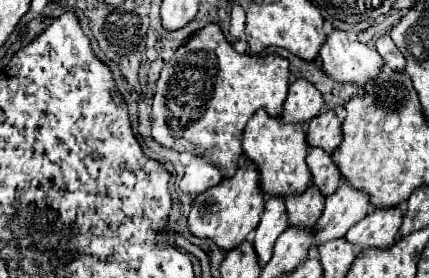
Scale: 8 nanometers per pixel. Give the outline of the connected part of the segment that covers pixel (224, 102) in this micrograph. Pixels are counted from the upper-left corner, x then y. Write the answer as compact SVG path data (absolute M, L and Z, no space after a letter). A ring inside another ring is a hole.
M209 23L183 43L161 69L153 97L151 135L165 147L209 157L223 169L223 177L231 177L239 167L245 125L261 107L269 115L281 115L289 79L289 61L285 57L237 53L221 27Z

